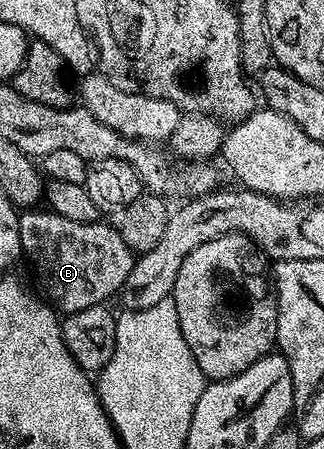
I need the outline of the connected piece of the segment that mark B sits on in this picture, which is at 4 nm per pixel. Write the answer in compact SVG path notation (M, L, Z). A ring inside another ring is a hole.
M24 209L19 212L20 250L32 262L43 298L57 312L69 315L78 309L107 304L112 294L123 292L137 256L122 241L119 230L105 221L79 223L51 209Z

